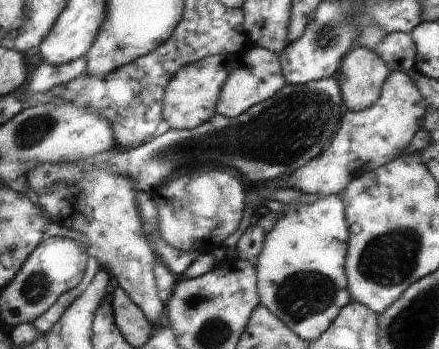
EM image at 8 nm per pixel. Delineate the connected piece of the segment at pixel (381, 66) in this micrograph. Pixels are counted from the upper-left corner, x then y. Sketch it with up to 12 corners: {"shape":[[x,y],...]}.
{"shape":[[365,48],[339,69],[345,107],[371,108],[389,67]]}

